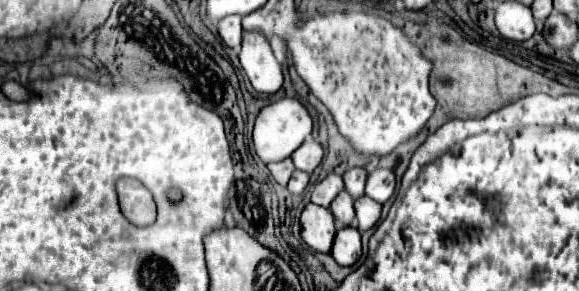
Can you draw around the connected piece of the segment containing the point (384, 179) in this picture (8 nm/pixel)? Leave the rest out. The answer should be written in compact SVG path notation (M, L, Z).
M378 168L378 170L374 170L374 172L368 174L366 194L370 198L378 200L380 204L384 204L394 194L394 188L396 188L396 178L394 178L392 170Z

